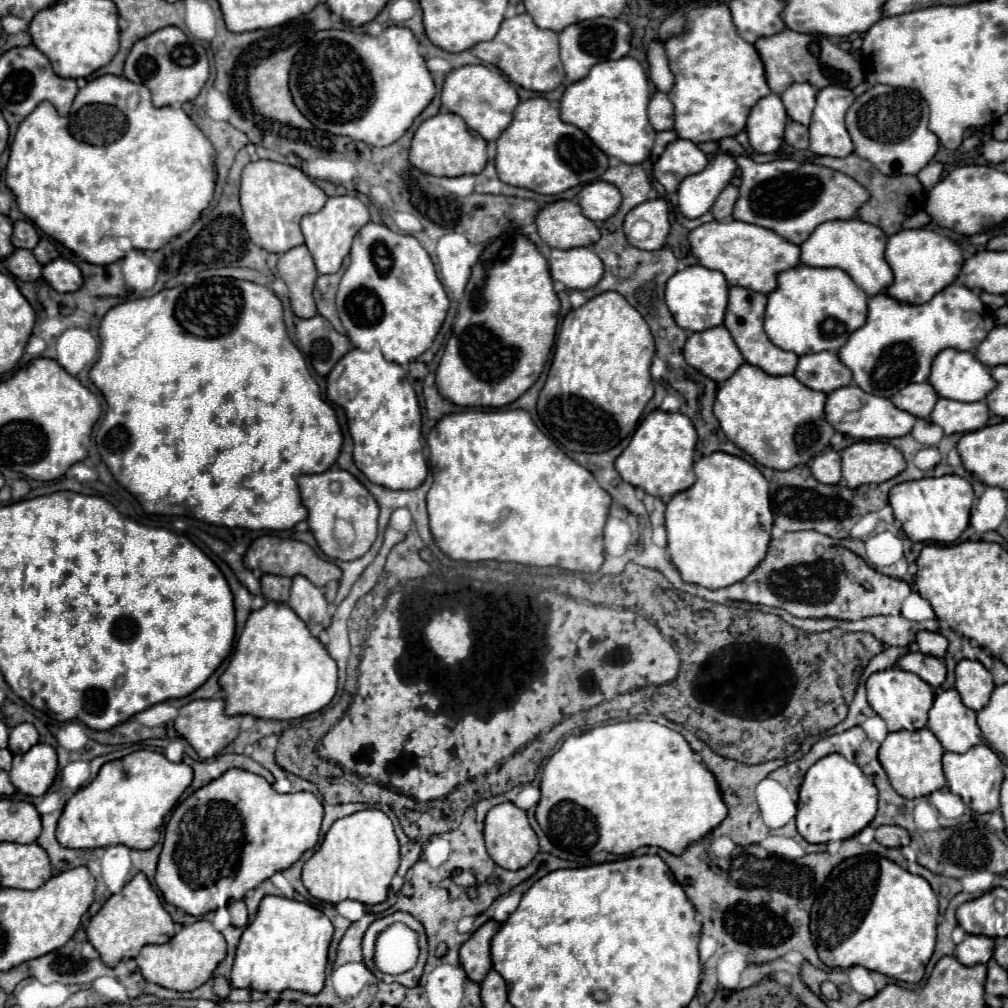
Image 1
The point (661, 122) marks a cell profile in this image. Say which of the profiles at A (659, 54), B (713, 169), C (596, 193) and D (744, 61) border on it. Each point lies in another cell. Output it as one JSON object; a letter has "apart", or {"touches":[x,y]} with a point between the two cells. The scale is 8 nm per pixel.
{"A":{"touches":[660,91]},"B":"apart","C":"apart","D":{"touches":[673,109]}}

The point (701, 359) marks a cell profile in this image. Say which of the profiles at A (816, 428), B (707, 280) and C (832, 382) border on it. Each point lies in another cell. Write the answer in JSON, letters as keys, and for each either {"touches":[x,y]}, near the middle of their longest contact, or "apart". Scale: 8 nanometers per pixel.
{"A":{"touches":[732,374]},"B":{"touches":[706,329]},"C":"apart"}

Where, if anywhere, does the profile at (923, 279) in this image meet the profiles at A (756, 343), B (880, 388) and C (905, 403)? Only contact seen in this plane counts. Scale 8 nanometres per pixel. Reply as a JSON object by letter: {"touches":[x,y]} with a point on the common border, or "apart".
{"A":"apart","B":{"touches":[917,303]},"C":"apart"}

